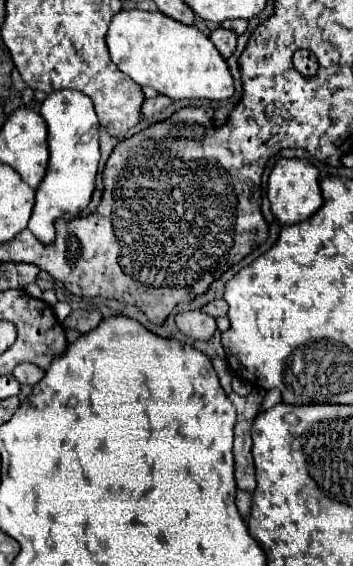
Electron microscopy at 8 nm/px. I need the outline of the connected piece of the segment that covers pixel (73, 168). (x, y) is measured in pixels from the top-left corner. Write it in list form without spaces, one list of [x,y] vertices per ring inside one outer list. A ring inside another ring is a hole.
[[[79,90],[51,92],[43,100],[39,114],[43,116],[49,130],[49,168],[37,190],[37,202],[29,220],[29,230],[41,244],[53,244],[53,222],[57,218],[75,218],[91,202],[99,162],[99,120],[91,98]]]

